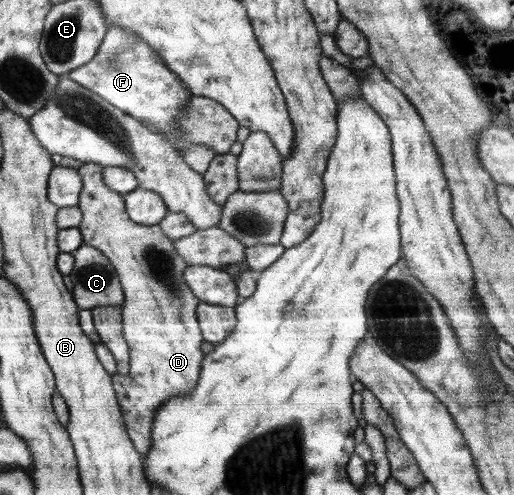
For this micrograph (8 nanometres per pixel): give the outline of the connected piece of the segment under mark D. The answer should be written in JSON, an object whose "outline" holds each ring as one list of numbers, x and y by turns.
{"outline":[[93,161,84,162,78,171,83,178,83,190,79,194,79,205,82,214,80,232,83,244,94,246,103,252,114,264,119,274,119,282,126,292,126,300,122,304,123,335,129,347,129,371,127,375,115,376,115,394,119,399,123,417,126,419,127,433,140,454,145,454,151,447,151,426,155,414,162,404,171,396,185,395,198,384,205,357,202,344,206,341,199,327,198,306,201,299,184,283,184,270,187,262,175,250,175,244,164,235,158,225,140,225,132,222,127,214,125,194,113,191,103,181,101,164]]}

